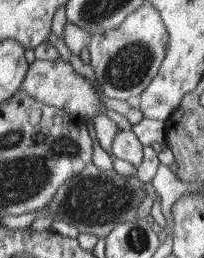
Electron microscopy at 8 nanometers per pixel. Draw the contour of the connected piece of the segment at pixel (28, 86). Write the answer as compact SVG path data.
M36 58L28 66L28 71L21 87L26 94L32 96L35 100L40 100L45 105L57 107L65 112L77 114L81 117L87 115L90 120L107 111L105 105L97 97L95 87L82 75L79 75L71 67L70 63L63 60L46 61L45 59Z

